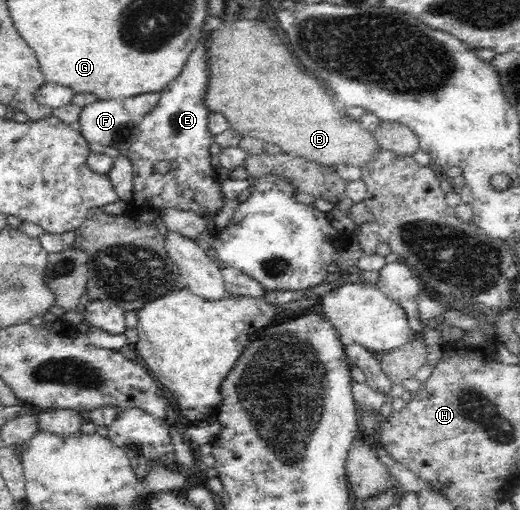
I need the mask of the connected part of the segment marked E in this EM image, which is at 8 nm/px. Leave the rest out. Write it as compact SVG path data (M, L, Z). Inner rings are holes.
M209 25L203 29L201 43L193 49L185 69L160 91L160 101L152 112L138 119L140 129L137 139L125 152L133 166L133 187L129 213L136 220L137 213L156 212L161 216L165 209L180 207L194 211L200 216L210 212L217 213L227 202L222 196L221 181L216 168L211 166L209 147L212 133L208 130L208 117L211 111L205 104L207 91L207 41ZM160 161L170 162L171 169L163 175L154 173L154 165Z

